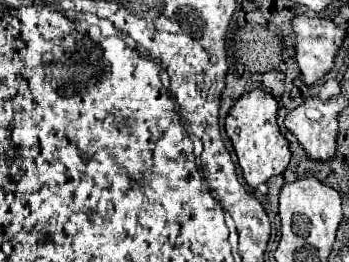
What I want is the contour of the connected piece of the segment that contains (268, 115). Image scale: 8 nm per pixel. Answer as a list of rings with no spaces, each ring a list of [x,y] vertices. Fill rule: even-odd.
[[[251,90],[235,102],[225,122],[227,136],[231,138],[237,162],[243,170],[243,178],[253,188],[267,182],[271,176],[283,174],[291,158],[289,144],[277,126],[277,110],[279,110],[277,100],[271,94],[263,90]]]

